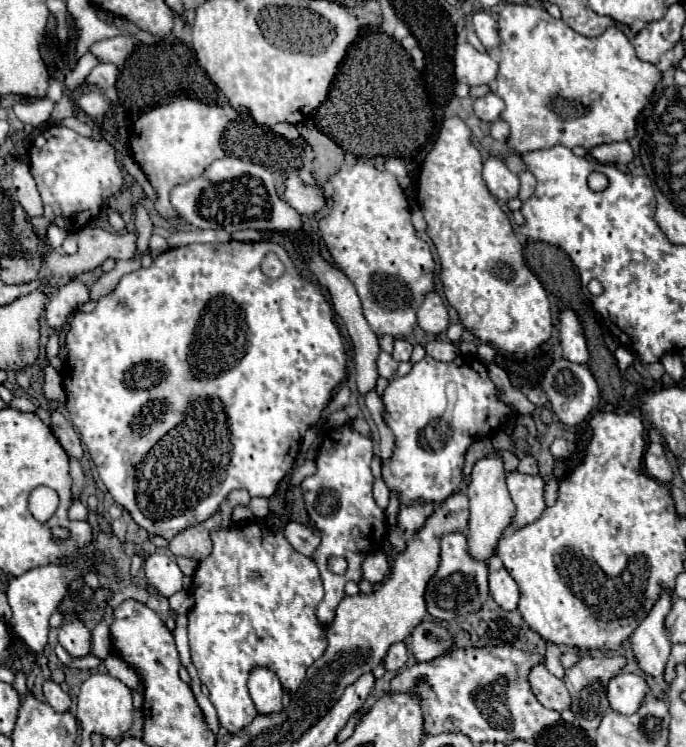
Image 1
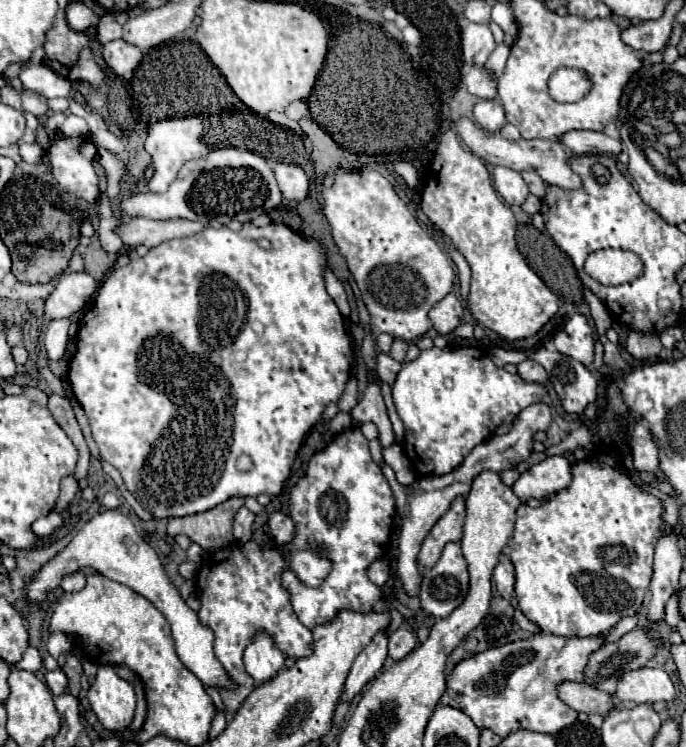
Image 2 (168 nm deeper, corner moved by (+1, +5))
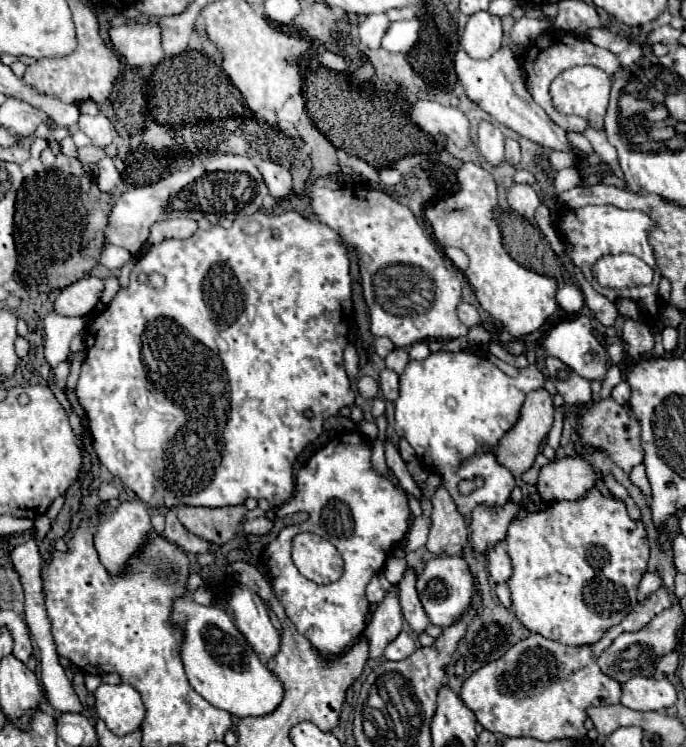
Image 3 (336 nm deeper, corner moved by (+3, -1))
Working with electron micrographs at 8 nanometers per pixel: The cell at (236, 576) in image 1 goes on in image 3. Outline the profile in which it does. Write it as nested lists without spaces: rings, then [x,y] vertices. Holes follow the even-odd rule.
[[[299,533],[293,541],[293,561],[301,575],[327,585],[341,577],[343,559],[337,549],[315,533]]]

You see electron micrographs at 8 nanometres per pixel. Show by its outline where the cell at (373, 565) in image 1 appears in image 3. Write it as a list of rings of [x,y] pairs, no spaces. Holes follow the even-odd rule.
[[[383,573],[373,575],[373,579],[371,579],[369,585],[367,585],[367,599],[369,599],[369,603],[373,603],[373,605],[381,603],[389,587],[391,587],[391,583],[385,579]]]

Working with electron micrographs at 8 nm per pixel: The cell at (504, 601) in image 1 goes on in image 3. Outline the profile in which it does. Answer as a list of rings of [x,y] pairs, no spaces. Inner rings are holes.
[[[495,543],[495,547],[491,547],[487,551],[487,563],[489,563],[489,573],[493,581],[507,581],[511,575],[511,561],[507,555],[507,547],[505,543]]]

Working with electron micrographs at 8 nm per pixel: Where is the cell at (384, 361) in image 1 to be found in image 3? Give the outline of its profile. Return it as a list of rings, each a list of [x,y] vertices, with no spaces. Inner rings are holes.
[[[383,369],[379,377],[379,385],[383,391],[383,397],[387,401],[395,401],[399,397],[399,375],[391,369]]]

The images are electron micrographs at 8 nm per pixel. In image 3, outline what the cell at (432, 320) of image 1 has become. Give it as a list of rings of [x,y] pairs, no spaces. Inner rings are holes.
[[[461,303],[457,313],[459,313],[459,319],[461,319],[461,323],[463,323],[463,325],[467,325],[467,327],[481,325],[481,315],[479,315],[479,311],[477,311],[477,307],[475,307],[475,305]]]

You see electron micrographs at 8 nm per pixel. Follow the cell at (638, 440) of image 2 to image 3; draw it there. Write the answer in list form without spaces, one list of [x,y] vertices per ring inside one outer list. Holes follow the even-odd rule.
[[[601,399],[593,407],[589,407],[583,415],[577,417],[575,429],[581,435],[583,445],[591,445],[601,449],[615,465],[619,465],[625,473],[629,473],[635,465],[643,463],[643,449],[641,449],[641,427],[639,421],[633,419],[627,409],[613,399]]]

